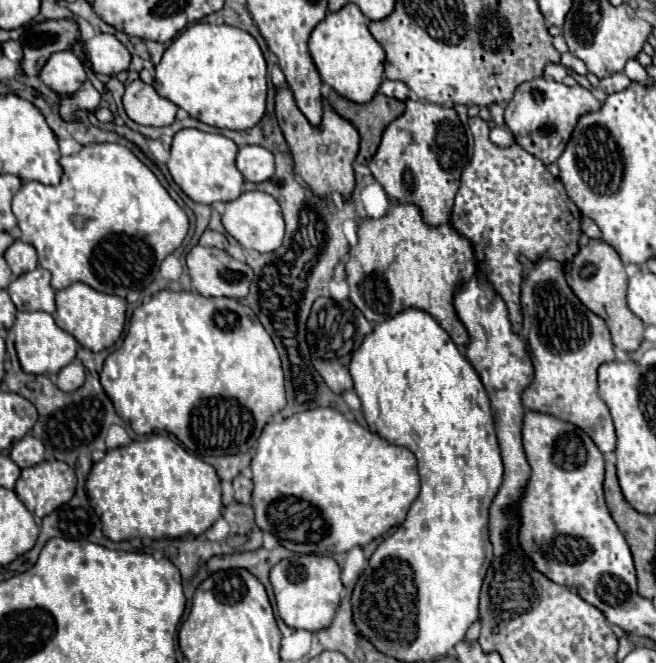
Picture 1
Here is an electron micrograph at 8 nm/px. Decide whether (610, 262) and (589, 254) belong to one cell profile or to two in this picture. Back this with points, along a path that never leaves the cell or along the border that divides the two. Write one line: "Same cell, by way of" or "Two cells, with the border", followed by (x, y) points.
Same cell, by way of (598, 252)

